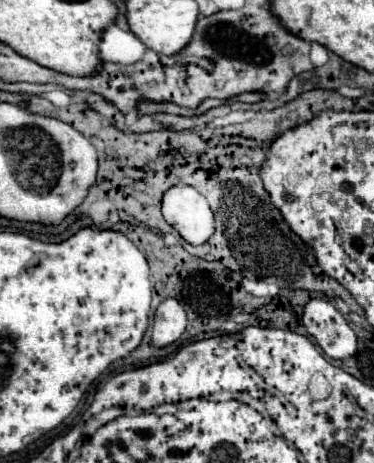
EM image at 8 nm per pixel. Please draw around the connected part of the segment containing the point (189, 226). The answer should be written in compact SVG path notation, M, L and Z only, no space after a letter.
M174 185L162 197L164 219L192 245L202 245L214 231L208 201L188 185Z

